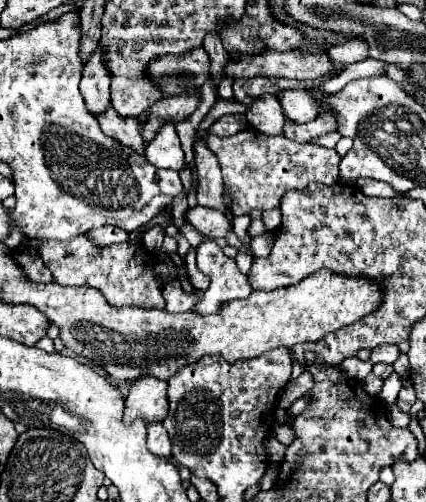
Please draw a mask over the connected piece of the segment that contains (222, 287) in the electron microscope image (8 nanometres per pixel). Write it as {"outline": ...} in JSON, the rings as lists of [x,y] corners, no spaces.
{"outline":[[[202,235],[202,243],[200,243],[198,249],[196,249],[196,259],[198,259],[198,269],[210,277],[210,287],[206,289],[202,301],[194,307],[194,311],[198,311],[198,313],[216,313],[218,307],[220,307],[224,301],[244,299],[244,297],[248,297],[248,295],[252,293],[246,275],[238,269],[238,265],[236,265],[234,259],[230,259],[230,257],[224,255],[222,247],[218,247],[218,243],[216,243],[212,237]]]}

